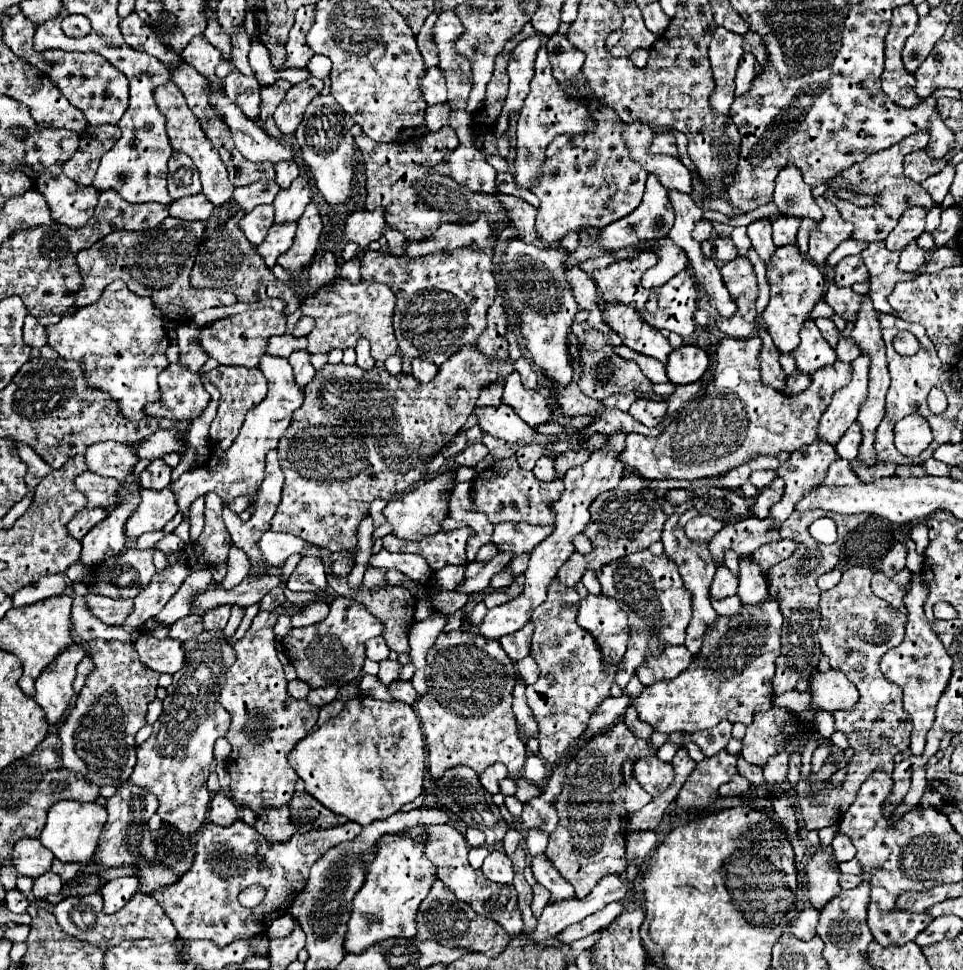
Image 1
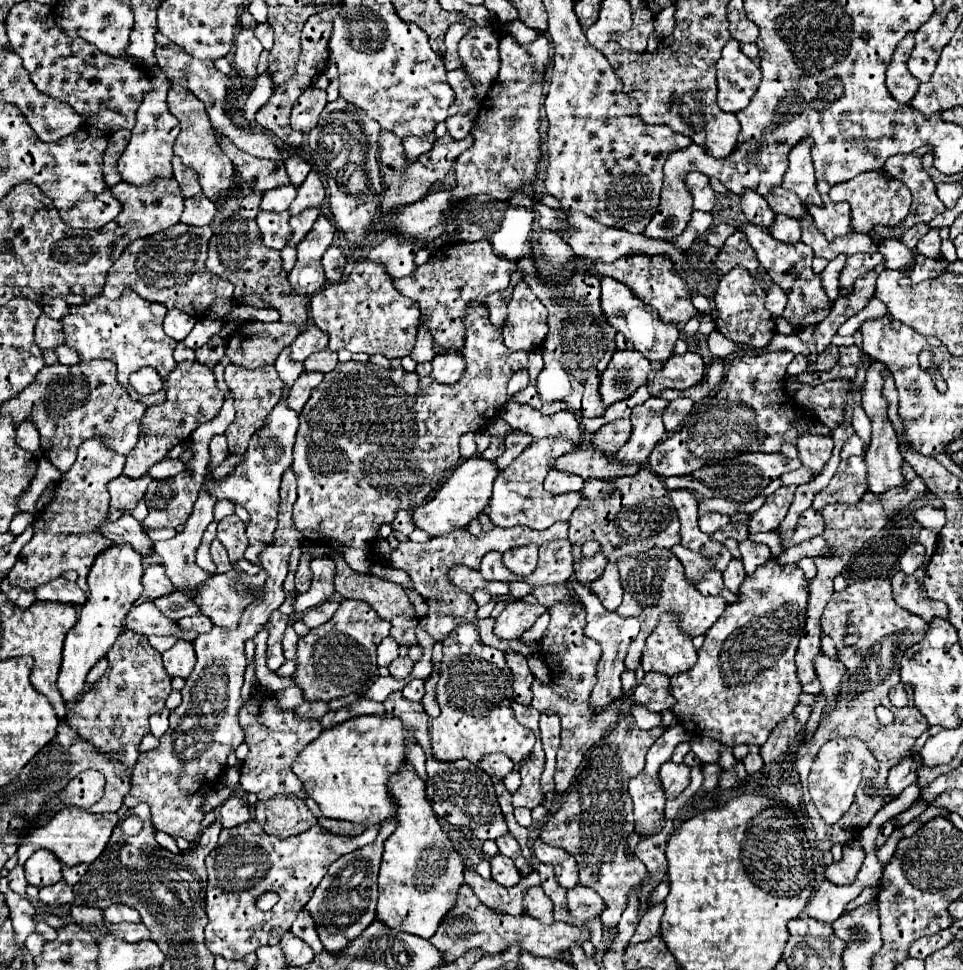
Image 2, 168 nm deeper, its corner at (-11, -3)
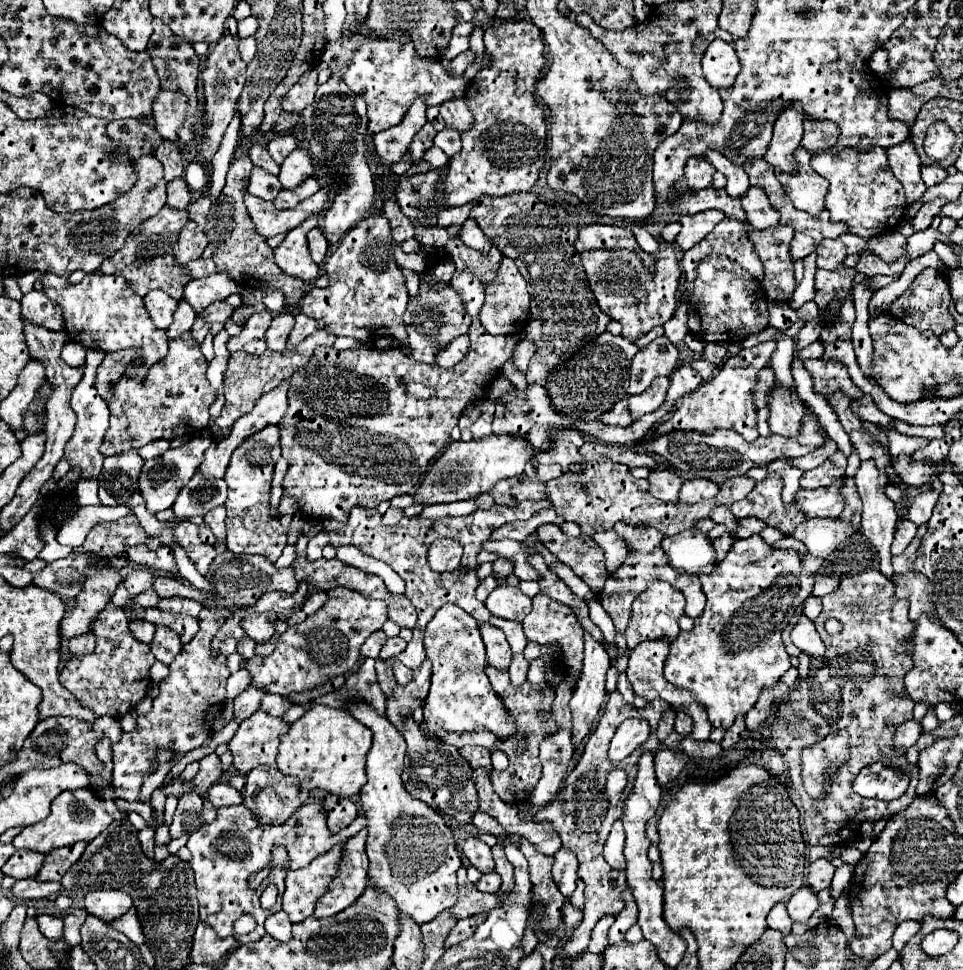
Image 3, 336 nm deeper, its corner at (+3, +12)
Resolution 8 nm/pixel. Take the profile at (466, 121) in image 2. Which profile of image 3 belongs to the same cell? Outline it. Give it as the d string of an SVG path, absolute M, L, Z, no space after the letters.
M445 127L435 135L435 147L439 147L447 157L453 157L461 151L461 137L457 129Z

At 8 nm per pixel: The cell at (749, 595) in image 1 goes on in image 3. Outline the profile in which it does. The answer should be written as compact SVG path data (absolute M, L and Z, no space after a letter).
M717 507L717 509L713 509L711 519L713 519L715 523L725 525L725 527L727 527L727 531L729 531L731 535L733 535L733 533L737 531L737 527L739 527L739 521L733 517L733 513L729 511L729 507Z

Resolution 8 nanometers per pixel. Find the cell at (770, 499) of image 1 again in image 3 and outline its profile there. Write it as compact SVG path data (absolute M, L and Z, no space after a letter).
M769 473L761 483L753 487L753 491L731 505L731 513L737 519L743 517L757 517L769 523L771 527L779 527L785 535L791 533L795 527L806 520L805 514L793 503L787 508L781 501L783 479L775 473Z

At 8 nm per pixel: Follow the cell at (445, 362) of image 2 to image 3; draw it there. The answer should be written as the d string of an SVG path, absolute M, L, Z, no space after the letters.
M461 335L457 339L453 339L449 345L441 347L435 355L435 365L443 367L443 369L451 369L455 367L467 353L469 349L469 337L467 335Z

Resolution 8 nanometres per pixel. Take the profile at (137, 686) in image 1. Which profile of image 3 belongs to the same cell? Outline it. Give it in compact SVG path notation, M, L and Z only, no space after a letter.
M109 603L105 613L97 617L97 625L93 625L91 633L97 639L95 651L85 657L73 657L61 671L61 685L89 711L97 717L113 717L121 719L129 713L145 695L151 685L149 669L155 663L155 657L147 643L137 641L129 631L129 619L125 609Z

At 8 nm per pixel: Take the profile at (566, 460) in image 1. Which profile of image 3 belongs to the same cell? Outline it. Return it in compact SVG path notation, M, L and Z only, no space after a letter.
M625 397L619 399L619 401L613 405L613 409L601 413L599 421L605 423L605 425L621 425L621 427L631 425L633 419L629 417L629 411L627 411L627 399L625 399Z

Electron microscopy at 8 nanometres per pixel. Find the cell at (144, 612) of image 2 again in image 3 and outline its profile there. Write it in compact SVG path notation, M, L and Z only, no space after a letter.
M147 607L143 609L143 619L173 629L183 643L193 639L197 633L197 619L183 613L171 613L171 611L161 611L157 607Z

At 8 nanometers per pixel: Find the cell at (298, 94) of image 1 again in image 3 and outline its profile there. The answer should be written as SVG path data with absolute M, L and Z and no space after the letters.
M309 69L283 97L283 109L287 113L301 113L307 105L313 103L315 91L317 91L317 69Z

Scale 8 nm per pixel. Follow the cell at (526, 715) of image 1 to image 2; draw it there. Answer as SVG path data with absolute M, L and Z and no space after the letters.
M507 650L505 660L507 660L507 664L511 668L511 674L513 674L513 700L523 704L523 706L529 706L531 704L533 674L531 674L531 670L527 666L527 658Z

